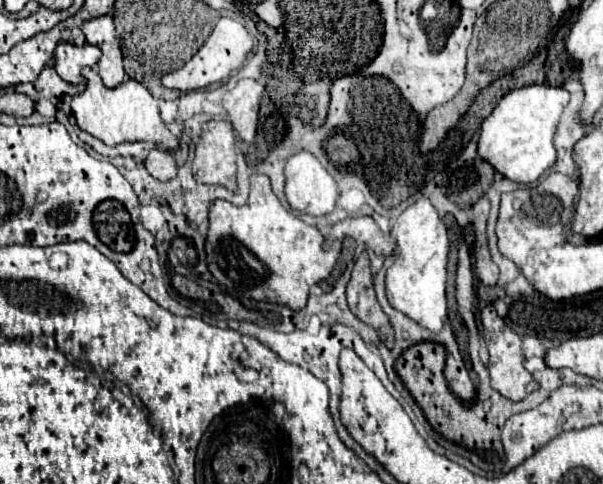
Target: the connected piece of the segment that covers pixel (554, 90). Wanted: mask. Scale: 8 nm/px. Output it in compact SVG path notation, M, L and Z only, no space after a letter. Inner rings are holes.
M530 85L512 89L498 101L494 111L482 121L478 155L484 161L488 161L502 177L514 183L528 185L538 181L538 177L556 161L552 137L568 101L570 95L560 87Z

